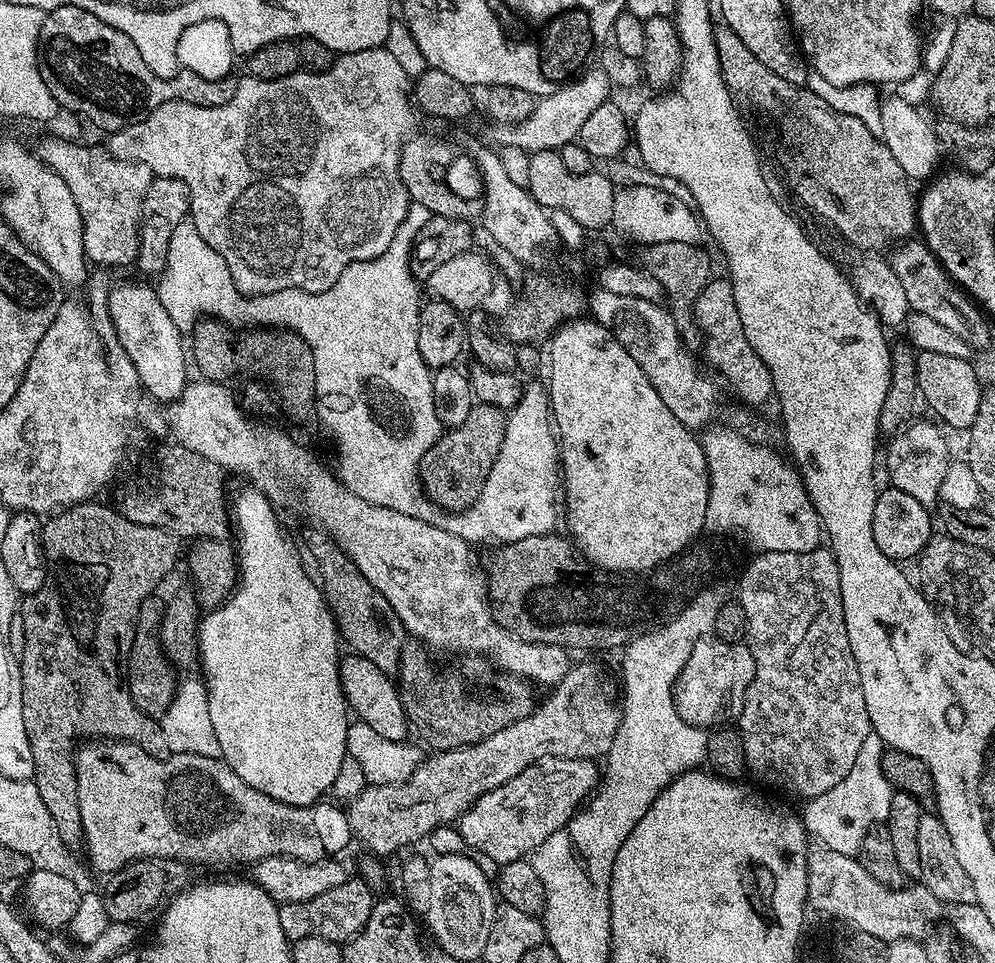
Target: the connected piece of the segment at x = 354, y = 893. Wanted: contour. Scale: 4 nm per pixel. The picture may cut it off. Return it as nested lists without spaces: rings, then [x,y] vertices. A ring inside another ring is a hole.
[[[363,878],[344,880],[333,883],[326,894],[318,894],[318,898],[310,898],[306,902],[290,902],[280,905],[280,921],[282,934],[286,934],[289,942],[302,938],[326,938],[341,946],[348,943],[366,926],[366,918],[370,918],[370,910],[374,903],[373,885]]]

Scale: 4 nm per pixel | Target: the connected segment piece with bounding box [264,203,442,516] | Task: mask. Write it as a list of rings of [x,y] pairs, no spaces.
[[[409,203],[406,218],[402,222],[402,226],[398,226],[398,234],[394,234],[394,242],[390,242],[388,249],[378,258],[366,262],[354,262],[350,266],[346,266],[342,270],[338,282],[334,282],[334,286],[330,286],[330,290],[303,292],[287,288],[264,296],[264,328],[298,334],[310,346],[310,350],[314,354],[314,366],[316,367],[316,411],[314,416],[317,421],[320,419],[321,426],[332,435],[332,440],[336,443],[336,456],[340,459],[338,477],[341,483],[358,497],[373,503],[374,506],[388,507],[390,510],[412,516],[417,516],[420,513],[420,499],[425,496],[421,481],[418,479],[420,464],[424,461],[426,450],[430,450],[437,444],[442,435],[442,426],[438,422],[438,410],[434,410],[433,369],[428,368],[426,362],[422,362],[422,354],[418,354],[418,318],[422,307],[422,299],[420,300],[422,288],[412,274],[412,242],[415,240],[418,230],[422,230],[422,226],[426,226],[429,215],[426,206]]]

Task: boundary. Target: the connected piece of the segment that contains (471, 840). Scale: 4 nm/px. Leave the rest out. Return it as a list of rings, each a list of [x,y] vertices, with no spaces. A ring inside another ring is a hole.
[[[546,758],[531,764],[522,774],[482,794],[459,818],[458,831],[473,853],[481,852],[496,866],[523,860],[550,834],[571,822],[578,809],[595,793],[602,772],[594,760]]]

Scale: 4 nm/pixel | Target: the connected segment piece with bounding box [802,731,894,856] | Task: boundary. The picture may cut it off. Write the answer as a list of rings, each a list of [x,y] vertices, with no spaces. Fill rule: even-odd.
[[[873,731],[866,738],[866,742],[862,742],[862,747],[858,750],[858,758],[854,758],[854,766],[850,766],[850,774],[846,774],[846,778],[842,778],[842,782],[838,782],[838,786],[830,786],[830,790],[826,790],[826,794],[811,797],[805,803],[808,805],[805,806],[804,812],[802,811],[804,830],[819,847],[838,850],[838,854],[856,856],[860,852],[866,834],[887,821],[890,814],[890,798],[894,789],[887,780],[886,774],[883,773],[885,751],[884,741],[877,732]]]

